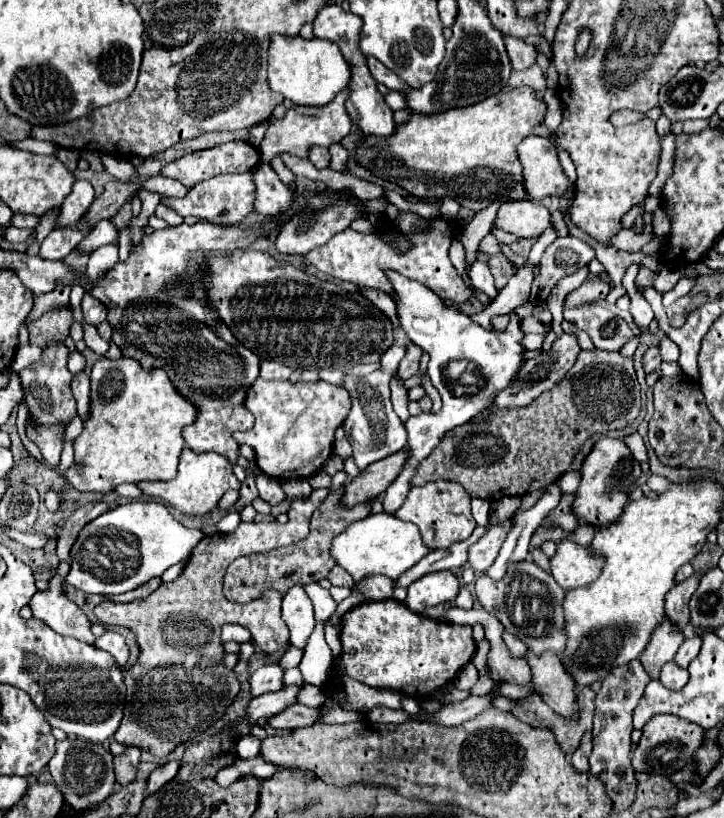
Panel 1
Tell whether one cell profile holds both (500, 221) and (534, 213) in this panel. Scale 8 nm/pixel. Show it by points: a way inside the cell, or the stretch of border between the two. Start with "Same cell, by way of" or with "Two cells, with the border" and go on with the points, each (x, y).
Same cell, by way of (517, 221)

